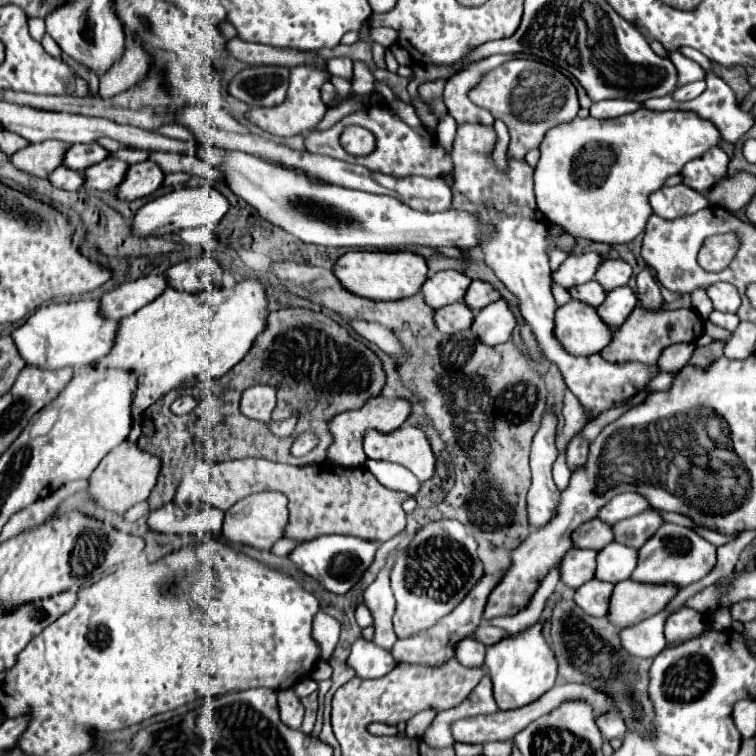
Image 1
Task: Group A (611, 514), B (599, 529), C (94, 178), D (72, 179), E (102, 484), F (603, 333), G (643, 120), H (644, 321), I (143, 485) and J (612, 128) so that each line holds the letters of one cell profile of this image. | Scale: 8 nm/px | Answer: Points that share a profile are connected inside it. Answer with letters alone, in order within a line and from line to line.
A
B
C
D
E I
F
G J
H

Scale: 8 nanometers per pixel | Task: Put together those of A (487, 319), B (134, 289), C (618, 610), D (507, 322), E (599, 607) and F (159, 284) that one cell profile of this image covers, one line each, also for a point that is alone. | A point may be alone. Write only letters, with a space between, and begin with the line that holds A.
A D
B F
C
E

